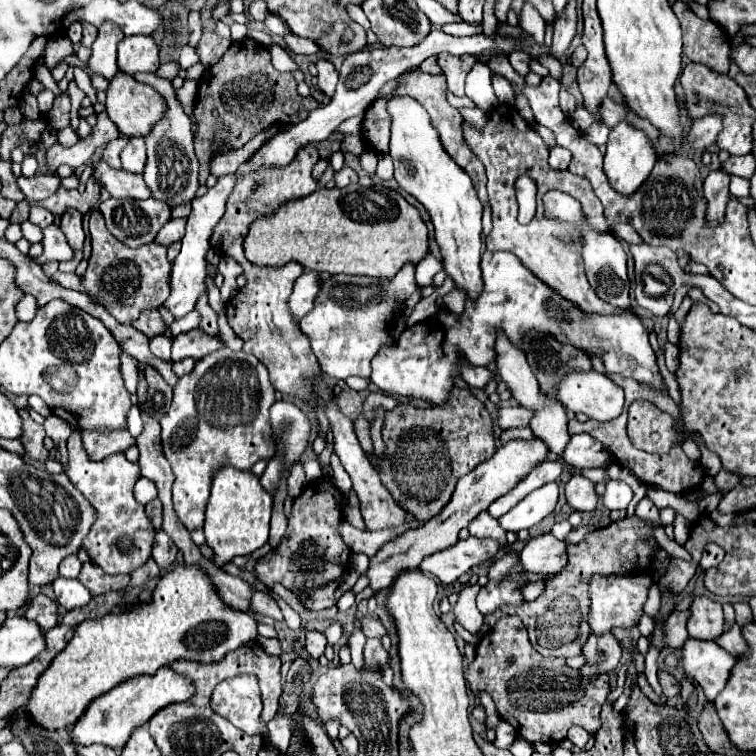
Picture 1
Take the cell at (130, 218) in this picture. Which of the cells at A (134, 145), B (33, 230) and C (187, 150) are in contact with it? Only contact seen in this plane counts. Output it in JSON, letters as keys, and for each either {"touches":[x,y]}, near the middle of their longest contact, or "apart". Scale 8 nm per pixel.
{"A":"apart","B":"apart","C":{"touches":[163,200]}}

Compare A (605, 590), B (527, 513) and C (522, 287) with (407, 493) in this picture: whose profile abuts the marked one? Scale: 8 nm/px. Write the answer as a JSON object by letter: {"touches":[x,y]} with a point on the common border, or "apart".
{"A":"apart","B":"apart","C":{"touches":[446,402]}}

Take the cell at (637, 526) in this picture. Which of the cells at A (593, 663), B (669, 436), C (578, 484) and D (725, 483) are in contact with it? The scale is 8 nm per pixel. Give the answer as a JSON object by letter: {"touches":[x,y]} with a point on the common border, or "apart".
{"A":{"touches":[584,642]},"B":"apart","C":"apart","D":"apart"}

